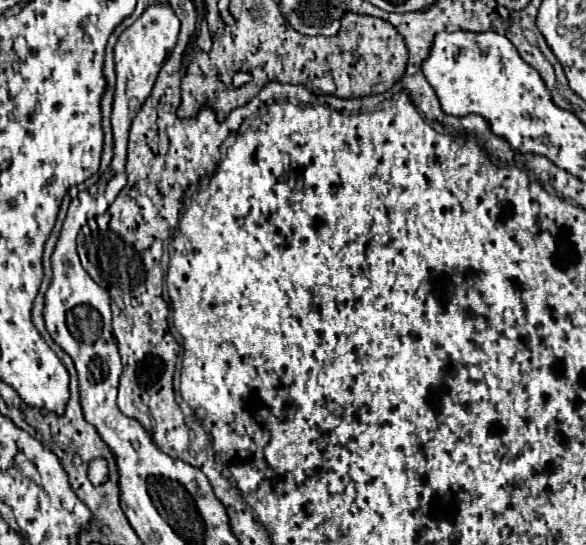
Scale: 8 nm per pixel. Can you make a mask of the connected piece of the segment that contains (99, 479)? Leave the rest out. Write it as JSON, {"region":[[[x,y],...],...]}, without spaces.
{"region":[[[95,458],[93,462],[89,462],[89,480],[93,482],[93,486],[99,486],[99,484],[105,484],[109,480],[109,468],[107,468],[107,460],[103,458]]]}

